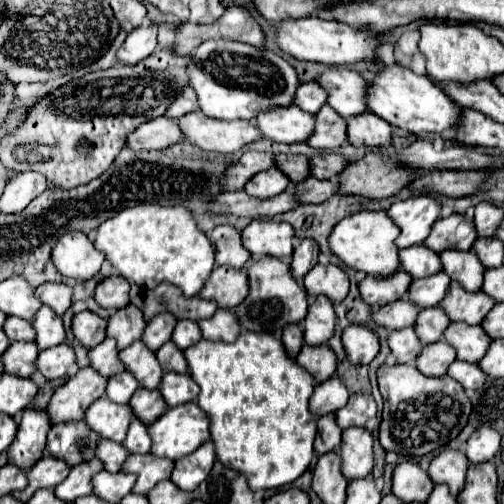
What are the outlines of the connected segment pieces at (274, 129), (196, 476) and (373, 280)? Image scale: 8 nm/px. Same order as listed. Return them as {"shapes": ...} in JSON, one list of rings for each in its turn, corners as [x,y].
{"shapes":[[[[275,107],[271,111],[263,111],[255,119],[263,137],[275,143],[303,143],[315,125],[315,117],[311,113],[301,111],[299,107]]],[[[205,441],[197,451],[175,461],[171,481],[183,491],[195,491],[199,483],[209,475],[213,463],[215,463],[215,445],[211,441]]],[[[401,269],[389,277],[377,277],[377,275],[367,275],[359,283],[359,293],[365,303],[369,303],[373,309],[379,309],[387,303],[393,303],[401,297],[407,295],[413,279],[403,273]]]]}

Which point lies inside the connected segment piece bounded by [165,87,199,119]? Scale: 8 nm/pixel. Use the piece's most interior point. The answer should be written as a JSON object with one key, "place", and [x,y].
{"place":[185,102]}

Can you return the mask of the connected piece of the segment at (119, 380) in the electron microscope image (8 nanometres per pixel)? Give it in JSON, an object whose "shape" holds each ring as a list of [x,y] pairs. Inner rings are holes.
{"shape":[[[123,371],[109,379],[107,397],[115,403],[129,403],[131,395],[137,391],[137,387],[139,387],[139,383],[135,383],[135,375],[131,375],[129,371]]]}

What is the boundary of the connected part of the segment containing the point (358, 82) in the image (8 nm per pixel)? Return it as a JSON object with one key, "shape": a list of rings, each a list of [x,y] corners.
{"shape":[[[327,67],[315,81],[327,91],[327,105],[335,109],[343,119],[367,111],[367,81],[357,71],[349,71],[343,67]]]}

